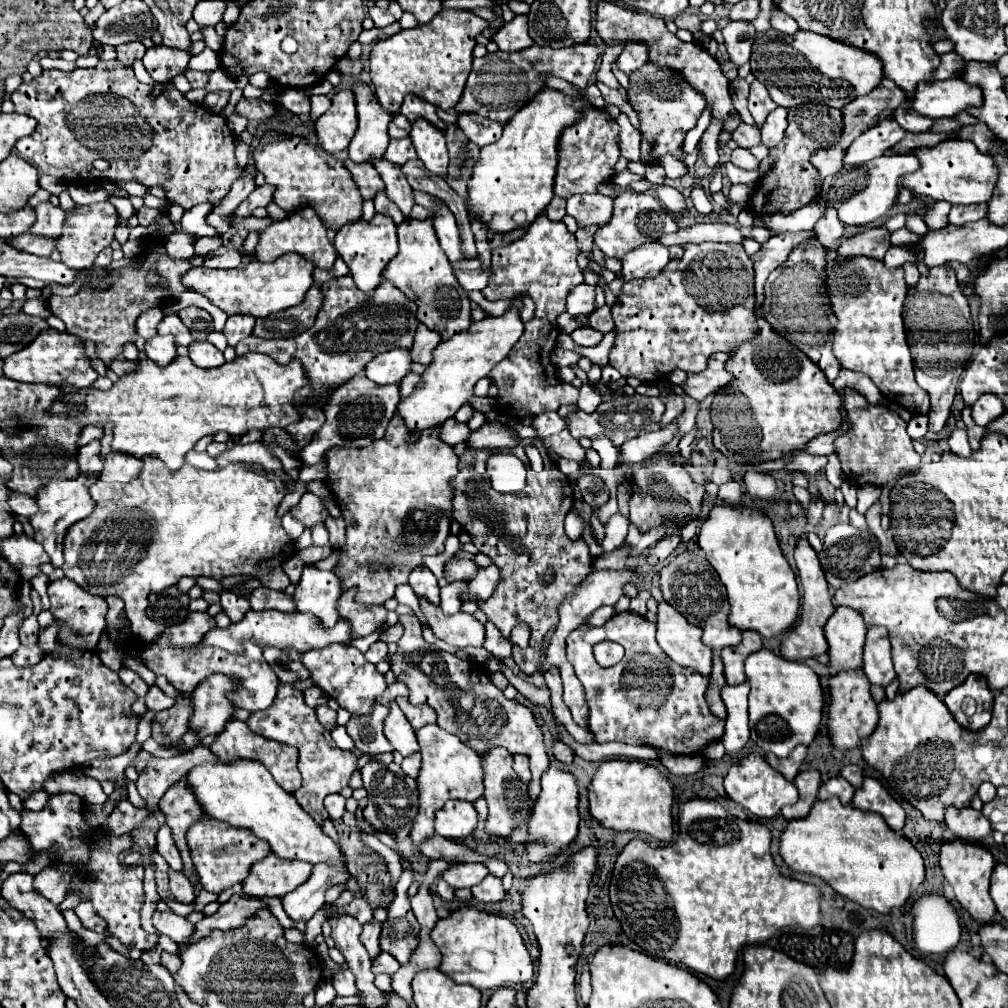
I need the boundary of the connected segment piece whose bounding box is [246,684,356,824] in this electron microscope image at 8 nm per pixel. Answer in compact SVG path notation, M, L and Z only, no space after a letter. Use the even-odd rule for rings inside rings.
M280 684L276 700L272 702L270 708L252 712L248 718L248 728L264 738L282 742L282 744L292 744L300 750L300 764L298 770L302 774L302 788L294 792L294 798L298 804L318 822L322 824L324 818L328 818L328 812L324 808L324 798L328 794L340 792L342 788L348 786L348 780L352 772L356 770L356 756L352 752L340 750L334 740L330 738L330 730L326 730L318 718L316 712L304 702L304 696L300 690L296 690L292 684Z

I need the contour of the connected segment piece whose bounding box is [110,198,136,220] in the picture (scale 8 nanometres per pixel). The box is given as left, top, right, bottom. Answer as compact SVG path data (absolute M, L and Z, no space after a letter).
M112 198L110 200L114 206L116 206L116 210L118 210L118 214L120 214L120 218L124 218L124 220L128 220L136 210L134 210L134 206L132 206L132 202L130 200L126 200L126 198Z

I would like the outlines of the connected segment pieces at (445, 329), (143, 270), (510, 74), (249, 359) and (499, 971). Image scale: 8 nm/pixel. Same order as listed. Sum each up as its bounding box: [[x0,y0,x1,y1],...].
[[382,218,472,340],[48,242,192,364],[454,44,600,124],[60,354,308,470],[432,908,532,990]]

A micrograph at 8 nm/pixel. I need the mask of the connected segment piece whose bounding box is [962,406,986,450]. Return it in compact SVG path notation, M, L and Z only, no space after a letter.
M964 406L964 410L962 410L962 420L964 420L964 424L966 424L966 432L968 432L970 448L972 448L972 450L978 450L978 448L980 448L980 440L982 440L982 436L984 436L984 432L986 432L986 428L978 426L978 424L972 420L970 412L972 412L972 410L970 410L970 406Z

